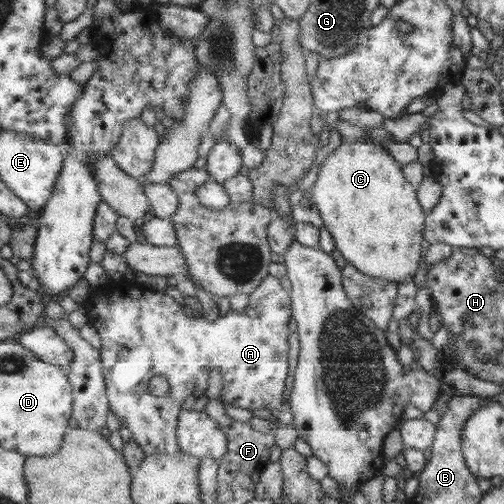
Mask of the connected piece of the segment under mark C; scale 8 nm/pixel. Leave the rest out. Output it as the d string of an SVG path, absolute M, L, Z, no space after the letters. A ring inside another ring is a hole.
M366 140L358 143L342 142L328 155L319 157L319 163L321 168L317 180L309 191L322 226L329 232L340 256L360 273L395 284L417 278L421 263L420 243L425 213L416 199L415 188L403 177L402 166L389 155L384 146Z

